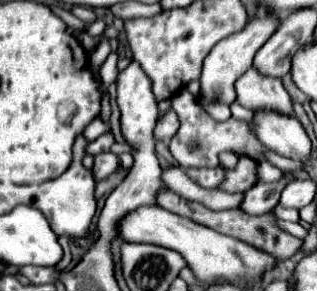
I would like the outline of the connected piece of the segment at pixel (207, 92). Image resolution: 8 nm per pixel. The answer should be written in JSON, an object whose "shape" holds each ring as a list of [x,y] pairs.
{"shape":[[[256,16],[252,18],[246,28],[238,34],[232,34],[228,38],[224,38],[222,42],[218,42],[212,52],[206,56],[204,66],[202,66],[202,76],[200,76],[200,104],[206,106],[210,102],[222,102],[226,106],[230,106],[232,102],[236,102],[236,80],[252,66],[252,58],[258,52],[258,48],[270,38],[270,34],[274,34],[274,30],[278,28],[278,18],[274,16]]]}

